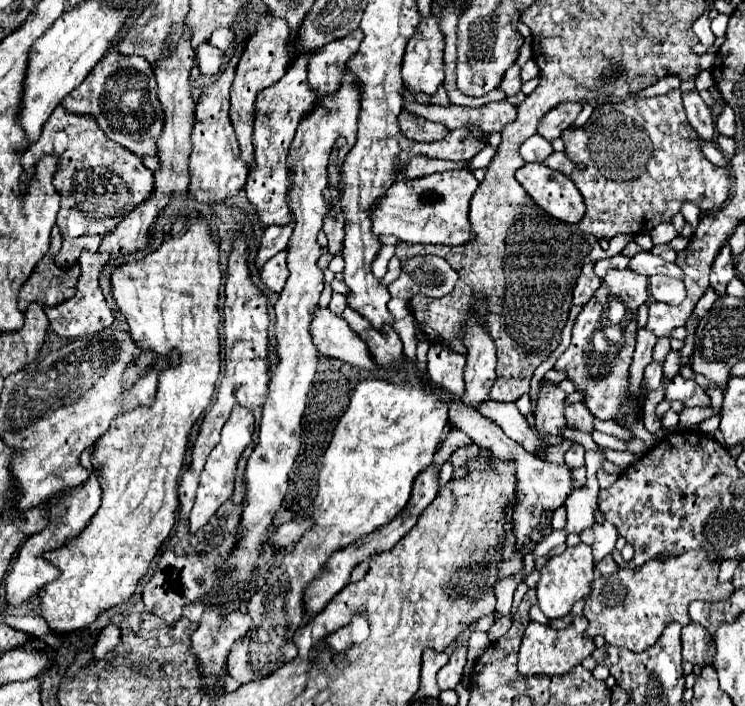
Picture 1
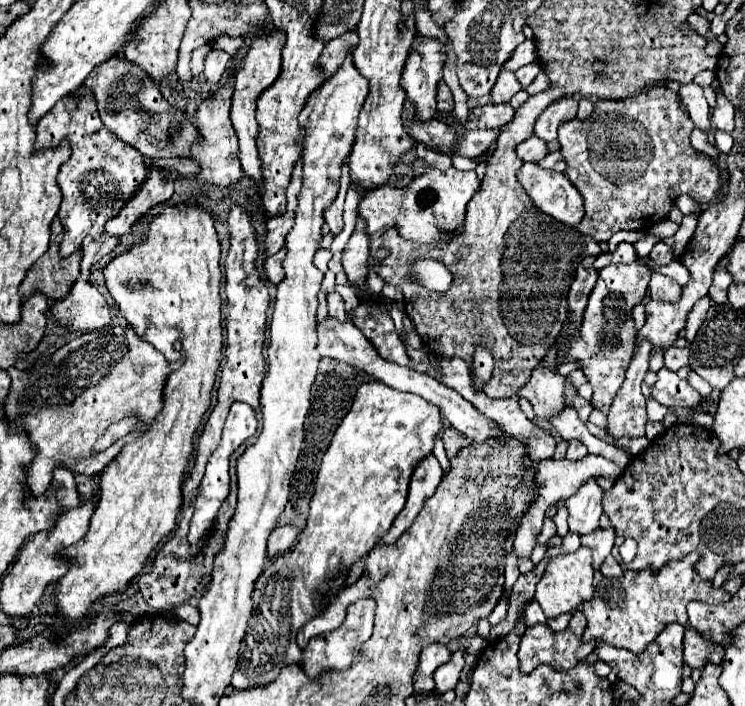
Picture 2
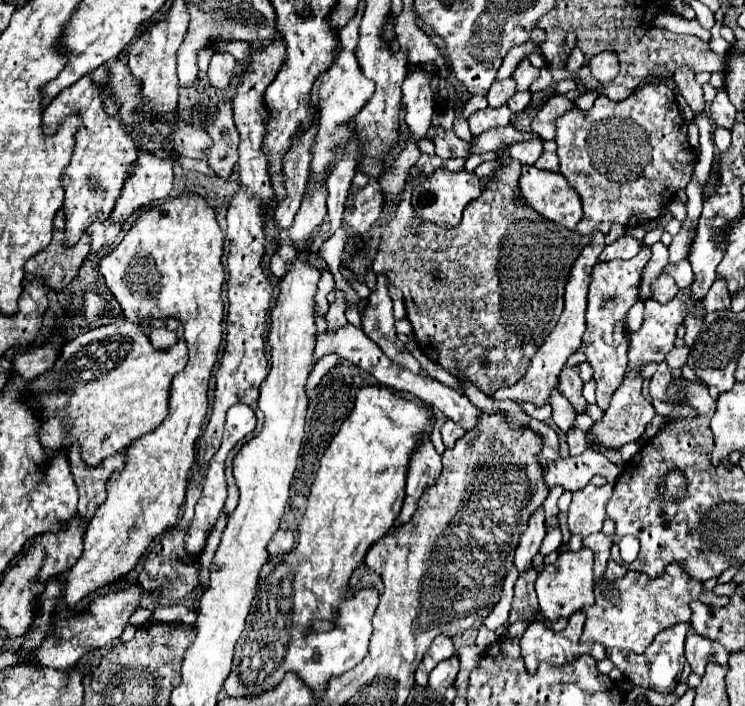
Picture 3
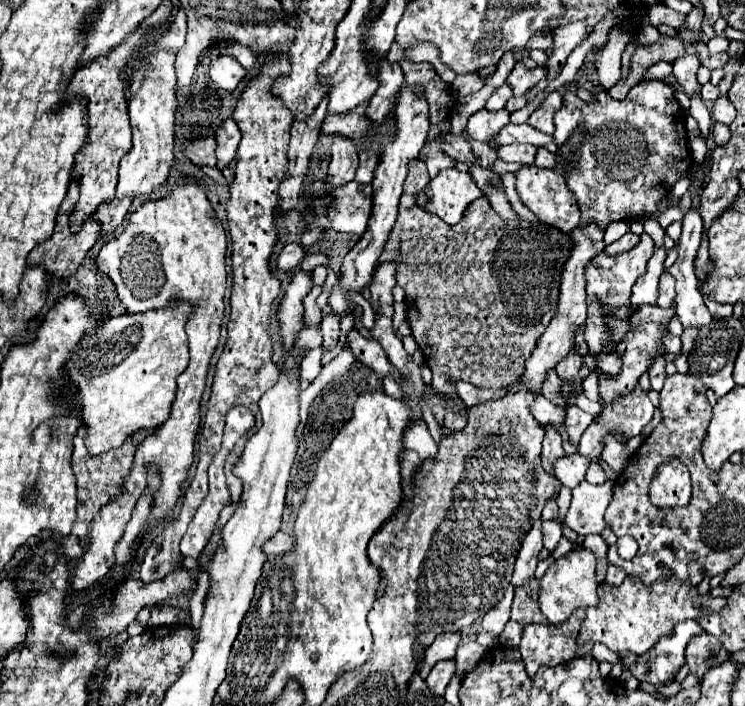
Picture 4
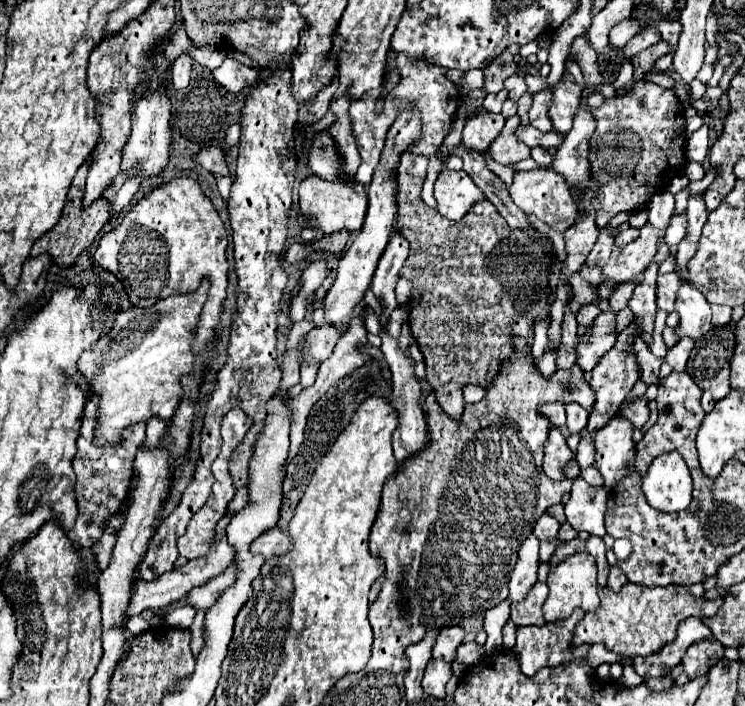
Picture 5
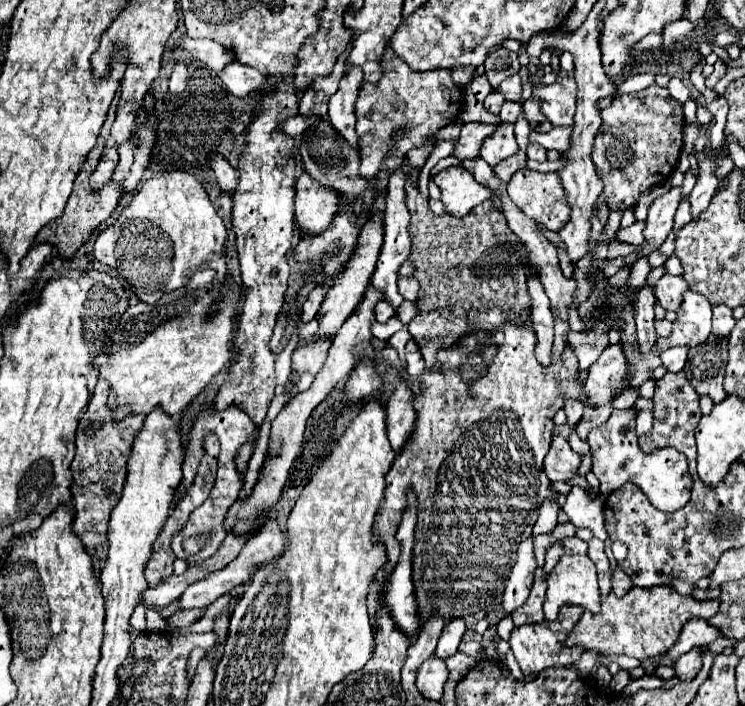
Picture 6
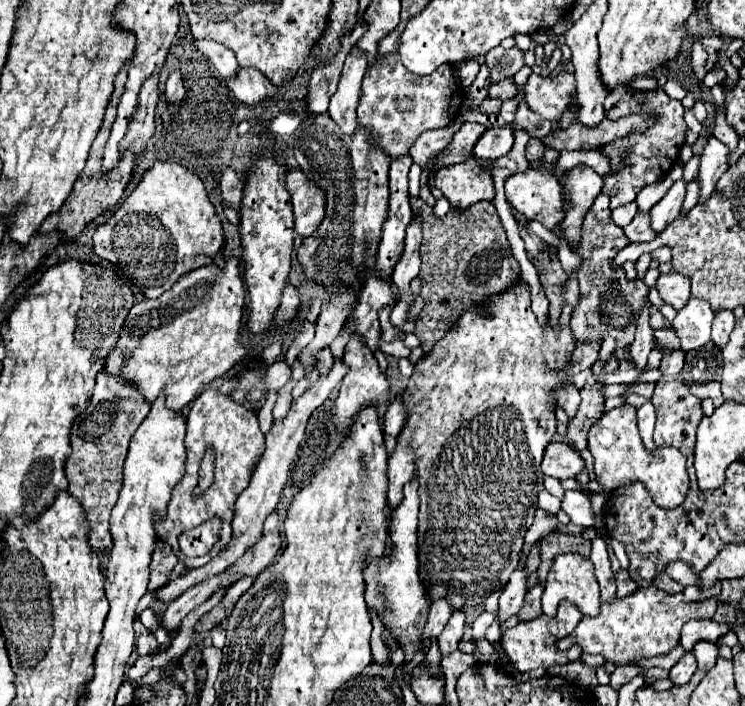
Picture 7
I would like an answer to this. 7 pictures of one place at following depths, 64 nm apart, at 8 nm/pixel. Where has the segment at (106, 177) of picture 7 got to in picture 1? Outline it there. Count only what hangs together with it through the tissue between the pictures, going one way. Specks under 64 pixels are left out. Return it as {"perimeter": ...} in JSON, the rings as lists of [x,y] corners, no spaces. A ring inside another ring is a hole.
{"perimeter":[[[52,228],[52,238],[50,238],[50,250],[48,254],[38,262],[30,278],[20,290],[20,310],[24,312],[30,302],[40,302],[44,306],[56,306],[58,302],[64,302],[66,298],[74,296],[76,290],[76,280],[80,276],[78,264],[70,268],[60,268],[54,258],[60,250],[60,228]]]}

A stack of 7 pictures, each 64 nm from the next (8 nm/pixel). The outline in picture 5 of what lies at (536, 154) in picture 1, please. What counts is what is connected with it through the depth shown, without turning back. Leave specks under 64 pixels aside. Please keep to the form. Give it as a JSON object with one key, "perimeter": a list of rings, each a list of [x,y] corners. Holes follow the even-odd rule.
{"perimeter":[[[512,116],[506,120],[502,132],[496,136],[496,140],[488,146],[486,154],[500,164],[512,164],[512,162],[520,162],[524,158],[530,156],[530,148],[522,142],[518,142],[516,138],[516,128],[520,124],[518,116]]]}

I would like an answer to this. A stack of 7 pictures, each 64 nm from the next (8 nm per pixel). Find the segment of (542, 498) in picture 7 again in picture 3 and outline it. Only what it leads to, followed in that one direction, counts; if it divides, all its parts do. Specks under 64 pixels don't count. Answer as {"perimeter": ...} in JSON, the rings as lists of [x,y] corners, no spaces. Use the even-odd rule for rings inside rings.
{"perimeter":[[[548,528],[540,552],[542,552],[544,556],[548,556],[550,552],[556,552],[556,550],[560,548],[560,544],[562,544],[562,532],[560,532],[560,528]]]}

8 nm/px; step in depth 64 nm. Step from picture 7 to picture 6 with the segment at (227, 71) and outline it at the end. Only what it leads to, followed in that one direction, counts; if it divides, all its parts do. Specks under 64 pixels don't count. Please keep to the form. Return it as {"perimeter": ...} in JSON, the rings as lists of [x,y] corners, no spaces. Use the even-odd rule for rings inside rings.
{"perimeter":[[[182,38],[182,49],[190,52],[206,68],[220,72],[228,62],[234,60],[234,53],[210,39]]]}

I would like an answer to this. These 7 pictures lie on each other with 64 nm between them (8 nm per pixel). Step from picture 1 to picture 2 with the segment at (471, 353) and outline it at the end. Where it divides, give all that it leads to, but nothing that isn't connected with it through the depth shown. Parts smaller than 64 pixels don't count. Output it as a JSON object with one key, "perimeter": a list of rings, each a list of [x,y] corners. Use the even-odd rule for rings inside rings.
{"perimeter":[[[476,350],[474,354],[474,368],[472,368],[472,380],[478,388],[482,388],[482,382],[486,382],[486,378],[490,378],[492,374],[492,366],[494,366],[494,360],[492,360],[492,354],[488,350]]]}

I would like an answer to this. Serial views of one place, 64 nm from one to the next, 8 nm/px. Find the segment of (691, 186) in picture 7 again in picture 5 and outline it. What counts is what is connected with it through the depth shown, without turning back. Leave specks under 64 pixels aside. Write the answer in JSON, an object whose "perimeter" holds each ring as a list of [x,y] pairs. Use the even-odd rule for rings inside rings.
{"perimeter":[[[686,210],[672,218],[672,224],[670,224],[670,230],[666,232],[664,242],[668,246],[676,246],[684,238],[684,234],[686,234]]]}

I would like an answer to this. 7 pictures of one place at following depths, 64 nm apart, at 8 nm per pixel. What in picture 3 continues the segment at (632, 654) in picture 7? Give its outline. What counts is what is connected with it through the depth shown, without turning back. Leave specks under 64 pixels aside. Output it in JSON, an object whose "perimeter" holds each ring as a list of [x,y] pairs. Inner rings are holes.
{"perimeter":[[[670,564],[666,572],[654,580],[638,572],[628,572],[624,578],[614,582],[600,580],[594,588],[594,594],[596,594],[594,606],[584,608],[586,624],[584,624],[584,634],[580,640],[600,642],[606,648],[620,648],[620,650],[630,650],[636,654],[642,654],[652,644],[658,632],[670,628],[672,624],[688,622],[692,616],[690,602],[700,600],[708,606],[726,606],[728,602],[726,596],[720,598],[720,596],[714,596],[712,592],[710,594],[704,592],[702,584],[686,576],[686,572],[682,572],[678,564]]]}

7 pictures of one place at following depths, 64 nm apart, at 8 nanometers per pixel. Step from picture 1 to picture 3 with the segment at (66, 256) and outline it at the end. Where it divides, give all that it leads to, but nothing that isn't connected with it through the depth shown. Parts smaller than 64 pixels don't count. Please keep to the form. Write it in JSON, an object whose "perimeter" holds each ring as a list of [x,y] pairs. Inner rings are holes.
{"perimeter":[[[90,74],[82,76],[66,90],[62,90],[44,110],[44,124],[46,132],[52,134],[58,128],[58,122],[66,118],[66,114],[80,114],[82,128],[78,130],[74,158],[64,172],[64,212],[66,212],[66,244],[74,244],[82,232],[94,220],[108,218],[114,202],[118,198],[118,188],[122,188],[122,178],[126,178],[126,170],[130,170],[130,162],[134,162],[136,144],[128,134],[124,122],[118,116],[110,116],[104,110],[104,94],[102,86],[92,80]]]}

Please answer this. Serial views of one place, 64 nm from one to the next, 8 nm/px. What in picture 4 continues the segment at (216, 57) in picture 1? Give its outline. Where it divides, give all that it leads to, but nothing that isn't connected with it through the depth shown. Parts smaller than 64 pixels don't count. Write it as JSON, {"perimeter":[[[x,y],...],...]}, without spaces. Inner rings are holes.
{"perimeter":[[[220,56],[212,66],[210,66],[210,78],[212,82],[222,88],[222,90],[236,90],[240,82],[248,78],[248,70],[240,66],[240,62],[232,56]]]}

